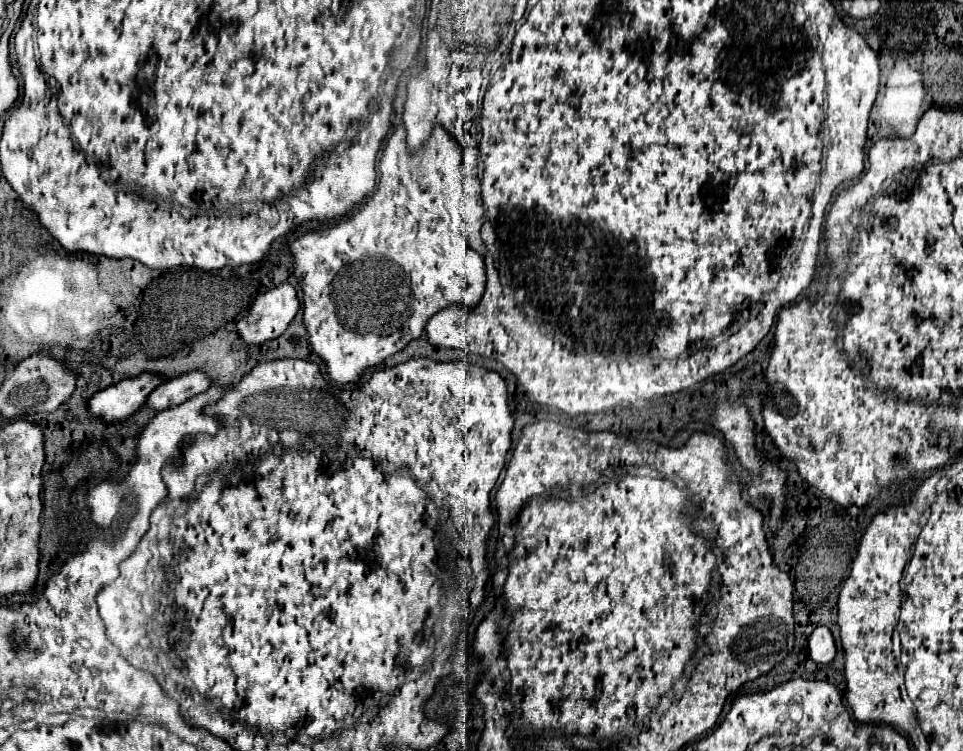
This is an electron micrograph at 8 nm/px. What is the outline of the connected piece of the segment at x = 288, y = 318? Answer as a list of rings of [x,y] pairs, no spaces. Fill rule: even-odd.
[[[281,283],[255,299],[249,315],[237,323],[239,335],[247,343],[277,339],[297,315],[299,305],[295,287],[291,283]]]

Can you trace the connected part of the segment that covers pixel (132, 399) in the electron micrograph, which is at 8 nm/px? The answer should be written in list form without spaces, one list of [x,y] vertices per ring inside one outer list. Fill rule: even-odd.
[[[139,373],[133,379],[123,379],[91,397],[89,411],[95,417],[103,417],[107,423],[123,421],[145,405],[147,397],[165,379],[157,373]]]

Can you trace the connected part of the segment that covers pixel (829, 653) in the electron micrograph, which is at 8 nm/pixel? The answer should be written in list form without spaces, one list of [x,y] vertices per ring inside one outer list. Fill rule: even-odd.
[[[821,625],[811,633],[809,653],[811,653],[811,659],[819,665],[827,665],[827,663],[833,661],[833,657],[837,653],[837,647],[835,647],[835,639],[833,639],[831,629]]]

